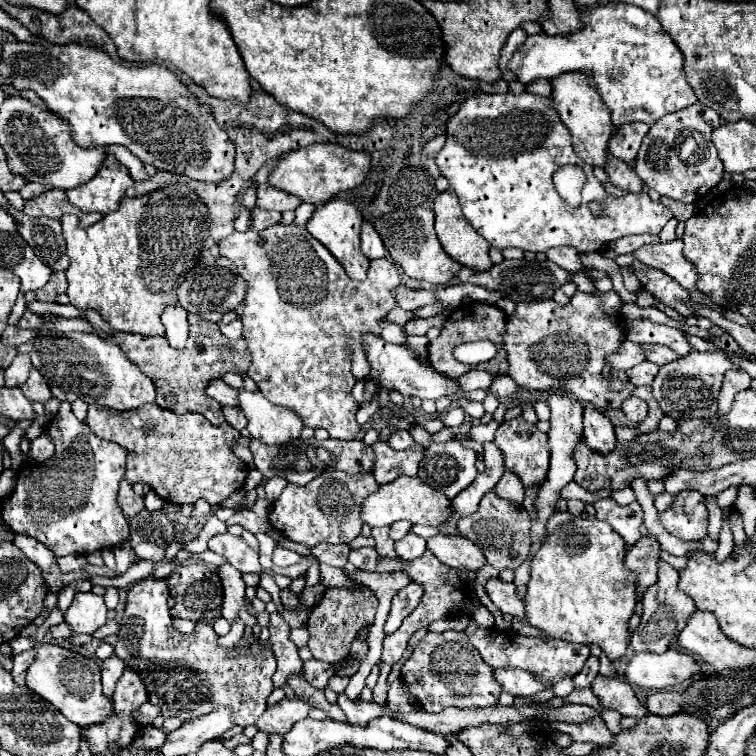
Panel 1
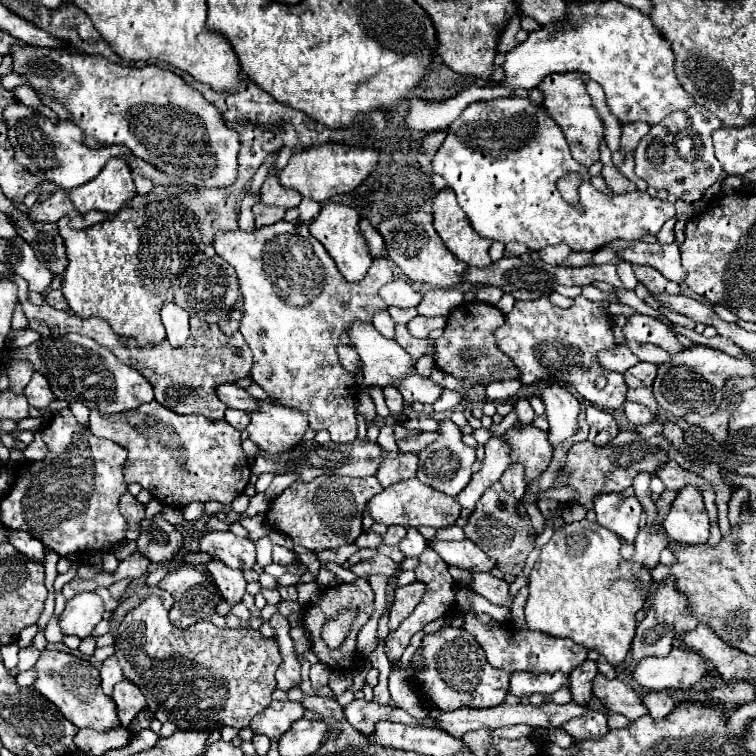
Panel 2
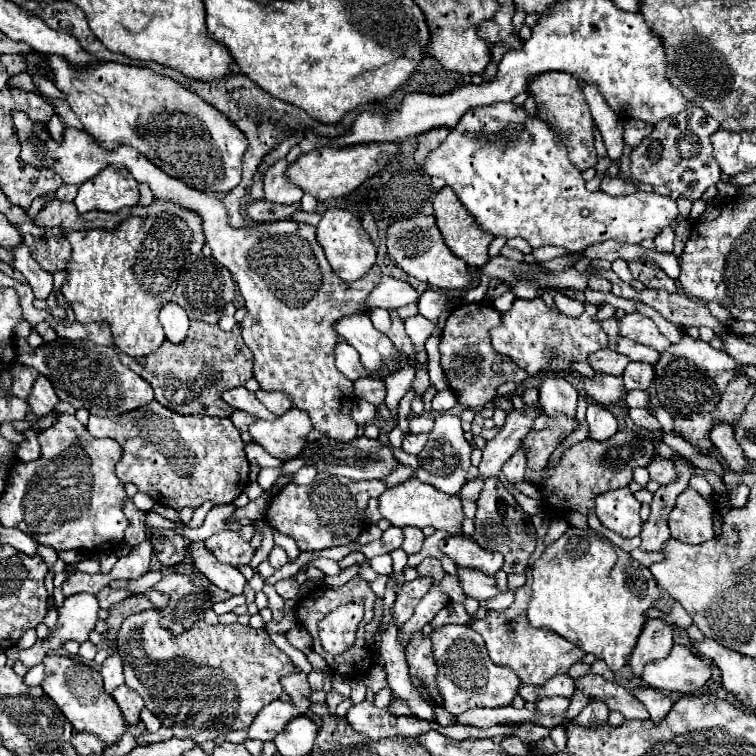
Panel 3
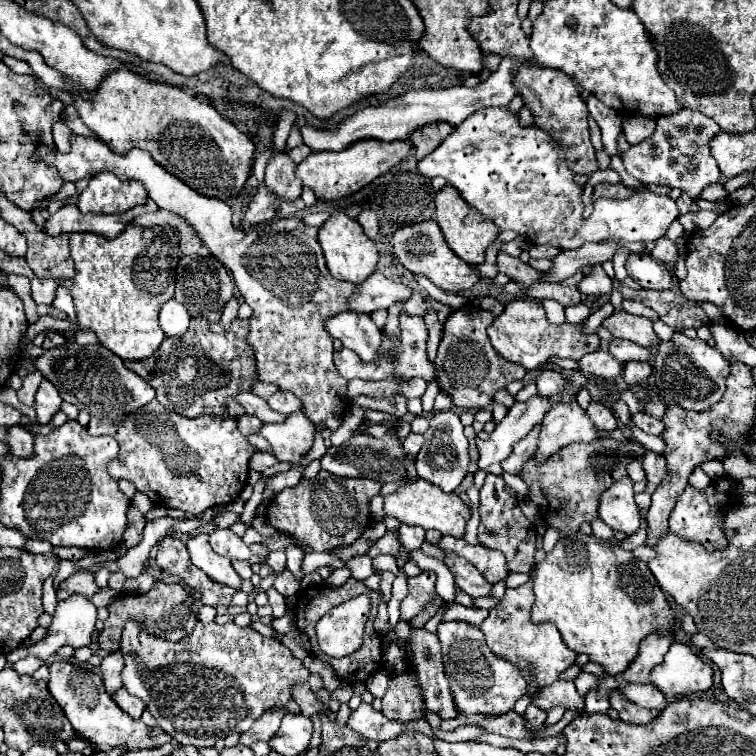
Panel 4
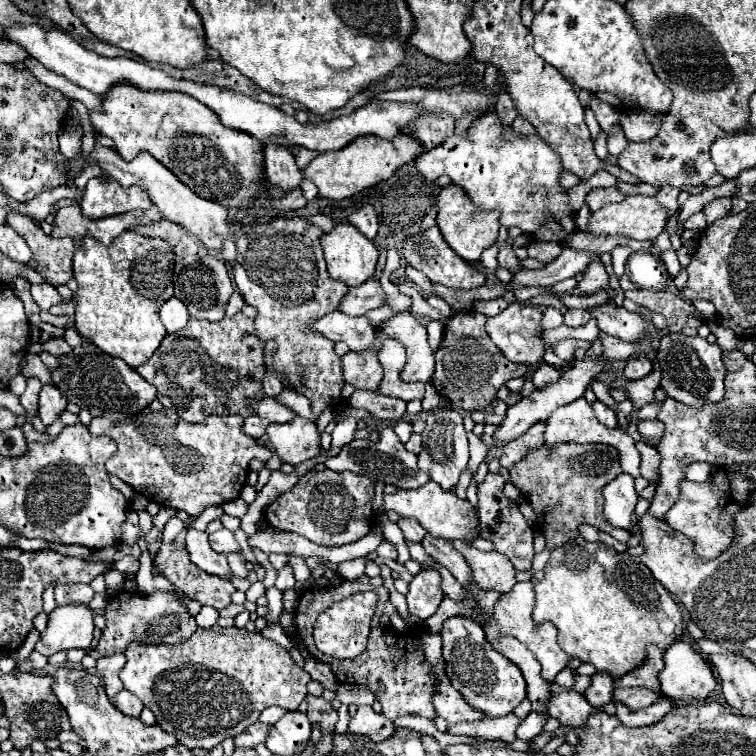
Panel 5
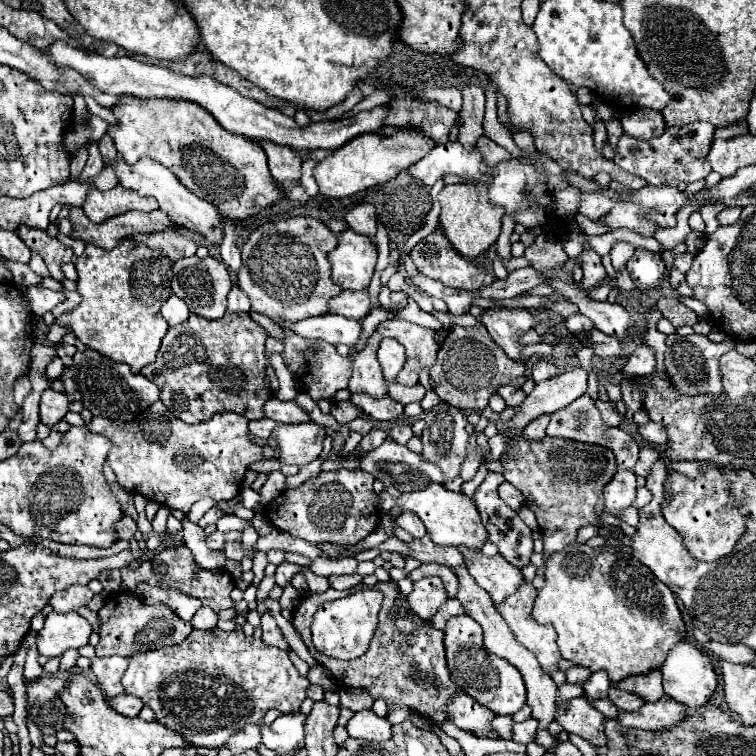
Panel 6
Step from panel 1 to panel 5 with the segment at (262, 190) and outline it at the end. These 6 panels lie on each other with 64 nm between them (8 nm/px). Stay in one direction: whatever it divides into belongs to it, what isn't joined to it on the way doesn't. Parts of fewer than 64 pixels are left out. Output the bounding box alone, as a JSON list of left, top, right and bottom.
[264,142,302,190]

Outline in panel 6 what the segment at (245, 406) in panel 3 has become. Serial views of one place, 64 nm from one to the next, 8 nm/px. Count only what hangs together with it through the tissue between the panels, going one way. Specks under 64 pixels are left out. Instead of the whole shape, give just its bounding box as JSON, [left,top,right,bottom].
[264,398,310,424]

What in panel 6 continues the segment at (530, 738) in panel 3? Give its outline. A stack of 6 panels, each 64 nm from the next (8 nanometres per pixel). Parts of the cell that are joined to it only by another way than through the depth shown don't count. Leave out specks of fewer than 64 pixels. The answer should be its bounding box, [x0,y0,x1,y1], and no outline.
[494,716,512,740]

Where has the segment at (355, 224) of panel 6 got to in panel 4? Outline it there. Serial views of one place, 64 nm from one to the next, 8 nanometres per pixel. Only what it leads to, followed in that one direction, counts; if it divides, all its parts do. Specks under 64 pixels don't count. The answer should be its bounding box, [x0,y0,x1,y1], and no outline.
[356,210,378,240]

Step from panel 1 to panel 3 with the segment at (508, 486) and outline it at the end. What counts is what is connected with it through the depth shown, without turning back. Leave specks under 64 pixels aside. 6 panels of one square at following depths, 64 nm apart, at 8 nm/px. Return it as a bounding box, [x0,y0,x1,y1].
[504,448,526,484]

